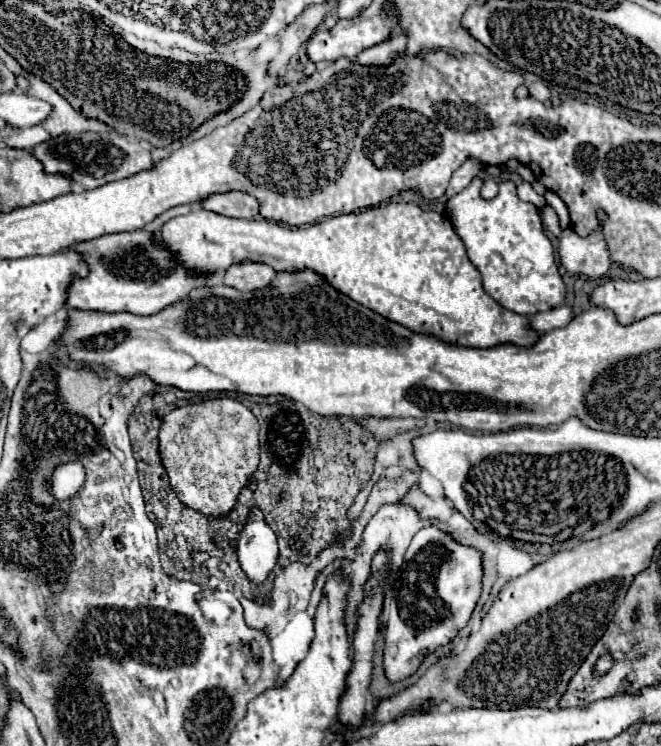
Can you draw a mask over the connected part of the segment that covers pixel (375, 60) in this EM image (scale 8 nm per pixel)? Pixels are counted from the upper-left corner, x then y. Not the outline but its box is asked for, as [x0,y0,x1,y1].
[356,34,406,66]

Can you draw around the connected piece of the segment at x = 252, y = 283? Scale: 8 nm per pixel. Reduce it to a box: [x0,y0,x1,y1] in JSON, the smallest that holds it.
[224,260,276,292]

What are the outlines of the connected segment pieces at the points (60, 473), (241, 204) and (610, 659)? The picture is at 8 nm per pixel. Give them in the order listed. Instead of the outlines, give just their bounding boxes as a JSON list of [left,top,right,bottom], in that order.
[[50,462,84,500],[200,192,260,220],[592,652,616,678]]

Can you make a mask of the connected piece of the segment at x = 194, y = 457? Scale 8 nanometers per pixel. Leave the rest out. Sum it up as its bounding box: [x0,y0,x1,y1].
[158,397,258,516]

